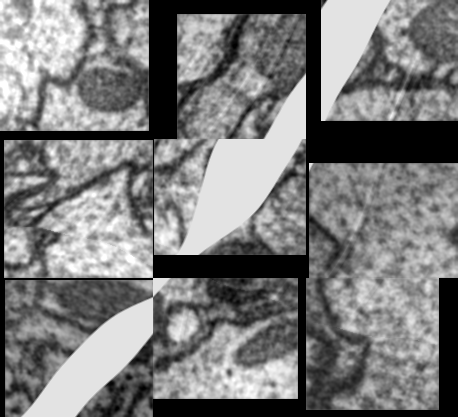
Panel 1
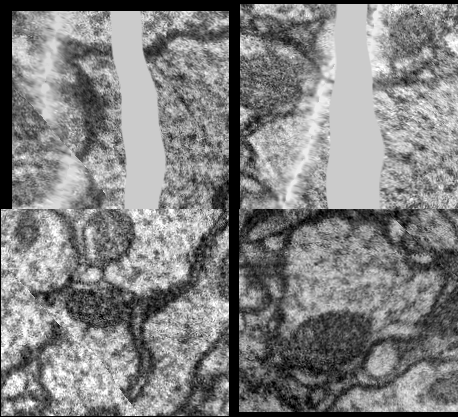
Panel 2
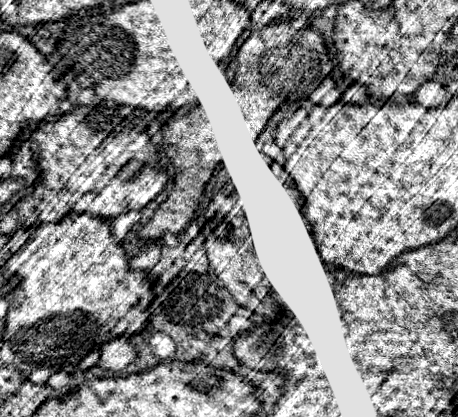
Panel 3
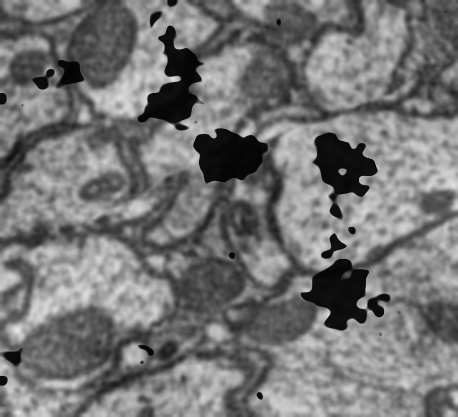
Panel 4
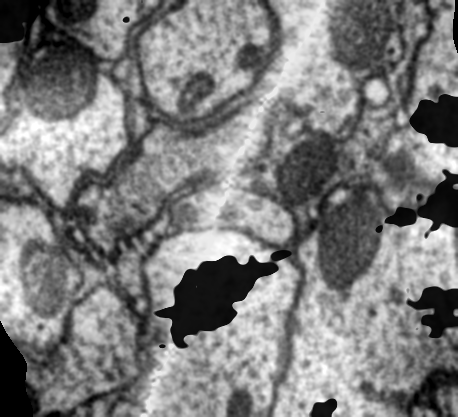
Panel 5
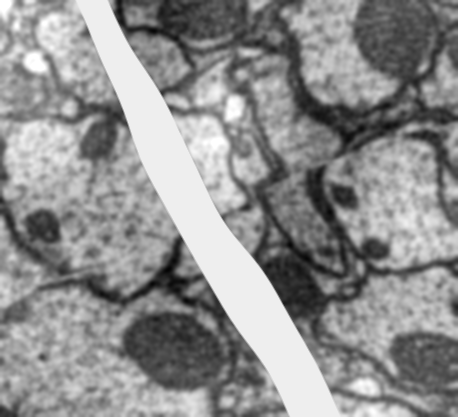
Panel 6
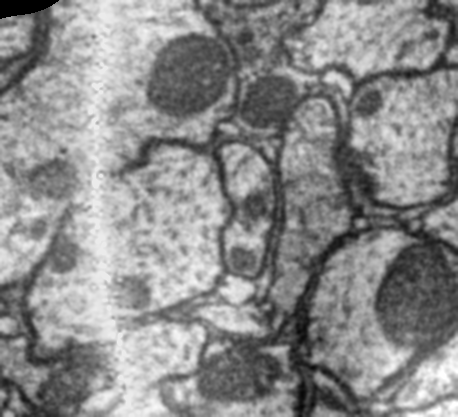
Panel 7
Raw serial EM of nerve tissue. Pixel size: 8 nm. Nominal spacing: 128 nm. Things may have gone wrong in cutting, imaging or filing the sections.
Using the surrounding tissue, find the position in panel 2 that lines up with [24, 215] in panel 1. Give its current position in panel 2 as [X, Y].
[282, 239]

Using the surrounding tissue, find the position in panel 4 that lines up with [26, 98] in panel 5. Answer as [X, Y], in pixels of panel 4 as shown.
[110, 10]

